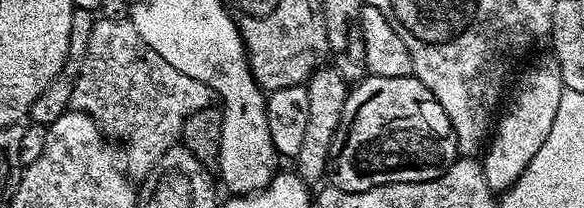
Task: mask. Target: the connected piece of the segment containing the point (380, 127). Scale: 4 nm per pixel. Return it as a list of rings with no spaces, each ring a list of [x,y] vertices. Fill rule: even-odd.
[[[368,74],[347,93],[327,163],[330,187],[364,192],[397,182],[441,178],[460,155],[449,114],[415,75],[397,78]]]

